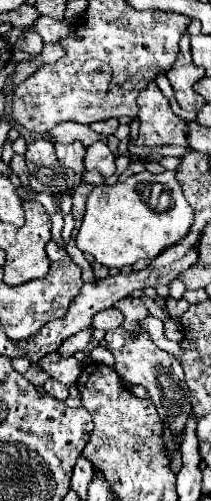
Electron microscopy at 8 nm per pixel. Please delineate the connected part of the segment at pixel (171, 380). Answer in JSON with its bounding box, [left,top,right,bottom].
[104,328,192,448]

